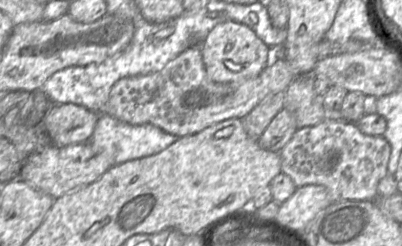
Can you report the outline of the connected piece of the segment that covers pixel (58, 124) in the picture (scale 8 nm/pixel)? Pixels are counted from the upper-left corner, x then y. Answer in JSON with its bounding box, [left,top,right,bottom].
[44,104,99,147]

